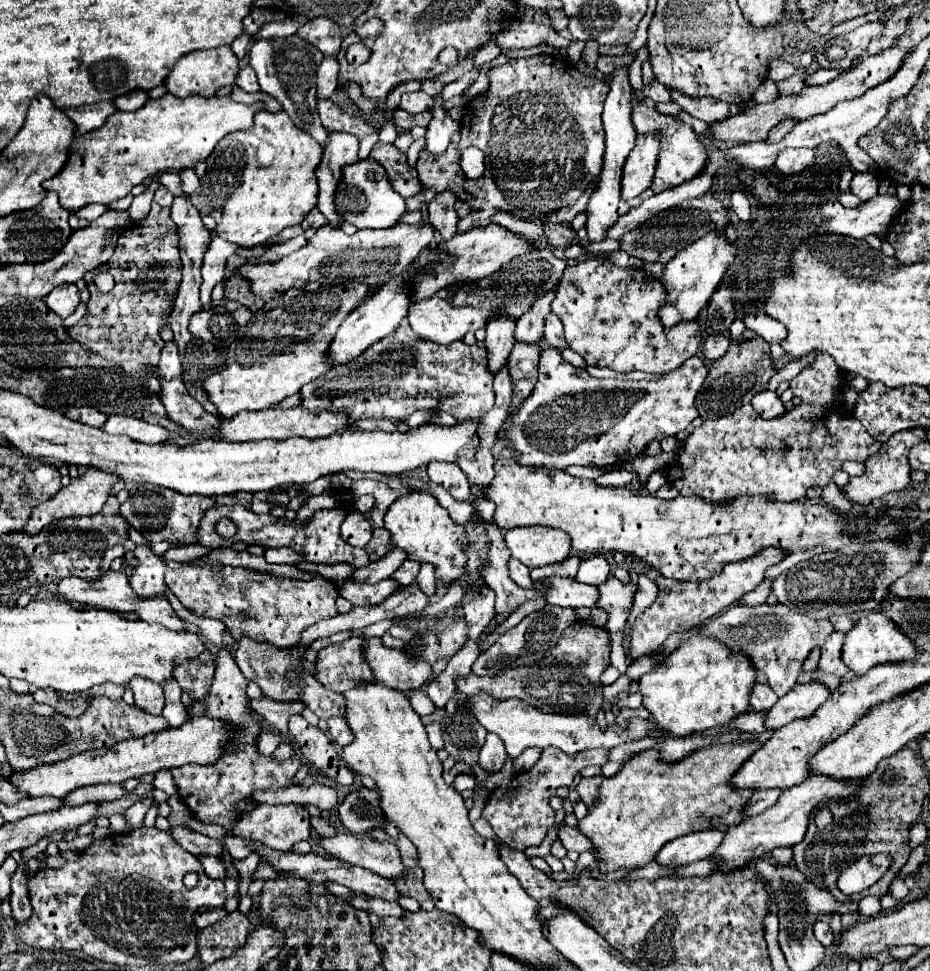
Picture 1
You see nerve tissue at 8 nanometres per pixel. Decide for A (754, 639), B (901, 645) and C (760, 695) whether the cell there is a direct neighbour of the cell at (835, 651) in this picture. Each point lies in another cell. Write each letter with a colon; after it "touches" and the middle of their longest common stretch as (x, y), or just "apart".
A: touches (826, 638)
B: touches (841, 652)
C: apart

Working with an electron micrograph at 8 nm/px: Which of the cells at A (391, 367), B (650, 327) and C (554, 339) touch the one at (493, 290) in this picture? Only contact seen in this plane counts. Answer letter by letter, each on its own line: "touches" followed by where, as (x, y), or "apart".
A: touches (426, 338)
B: touches (560, 277)
C: apart

